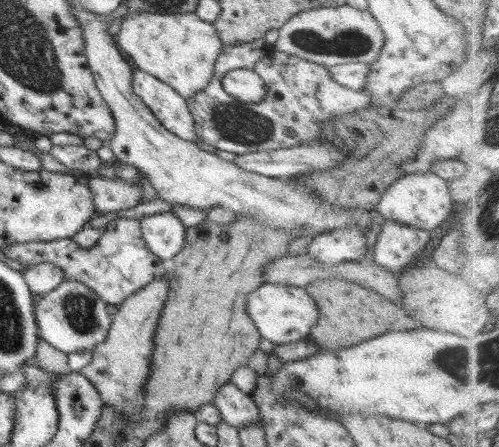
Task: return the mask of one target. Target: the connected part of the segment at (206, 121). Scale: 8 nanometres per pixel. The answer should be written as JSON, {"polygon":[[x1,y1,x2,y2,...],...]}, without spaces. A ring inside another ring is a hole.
{"polygon":[[264,37,224,46,216,59,214,76,208,86,186,98,186,102,199,141,237,155,309,143,318,136,321,126,335,116,347,115,372,105,365,91,338,84,327,67,279,51],[237,68,253,70,264,81,267,93,260,102,242,103,223,89,221,78]]}

